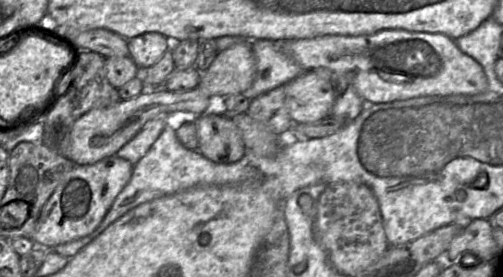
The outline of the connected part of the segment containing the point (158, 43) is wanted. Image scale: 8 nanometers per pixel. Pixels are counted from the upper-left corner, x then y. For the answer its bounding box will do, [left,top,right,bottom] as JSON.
[128,32,171,75]

